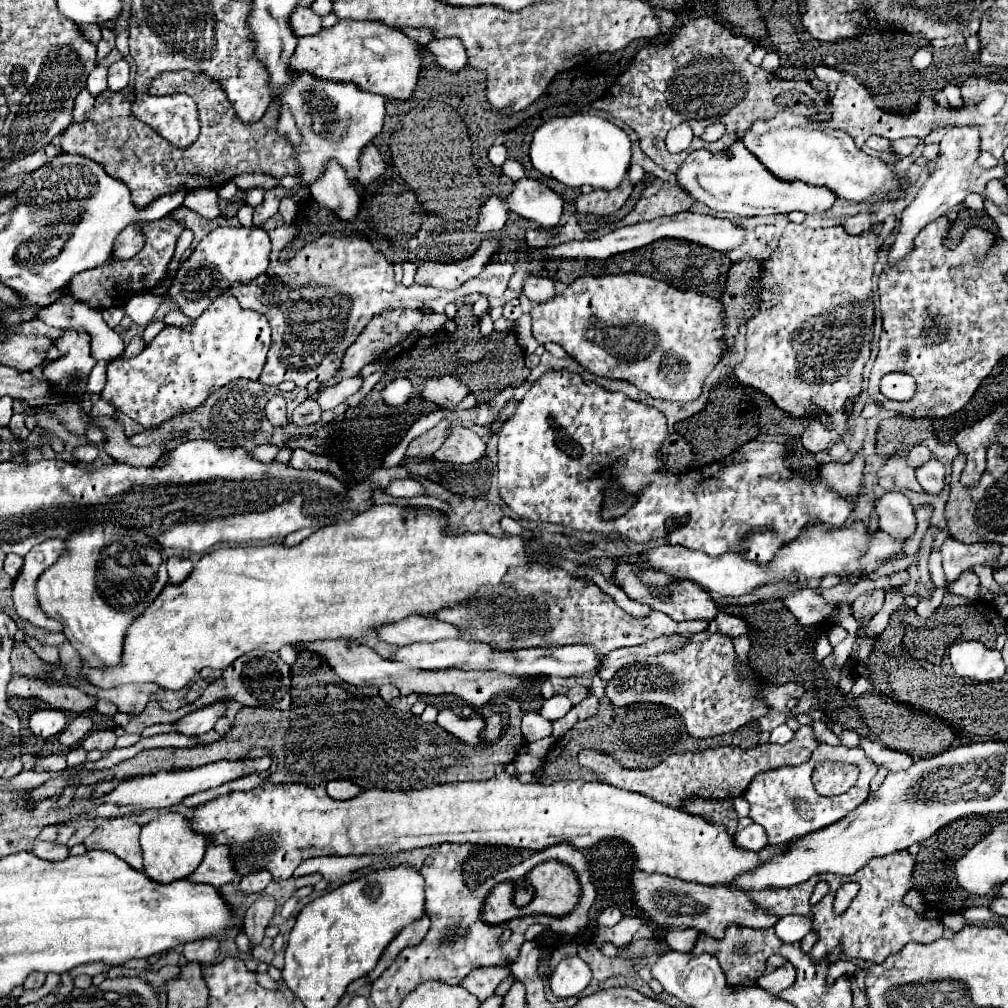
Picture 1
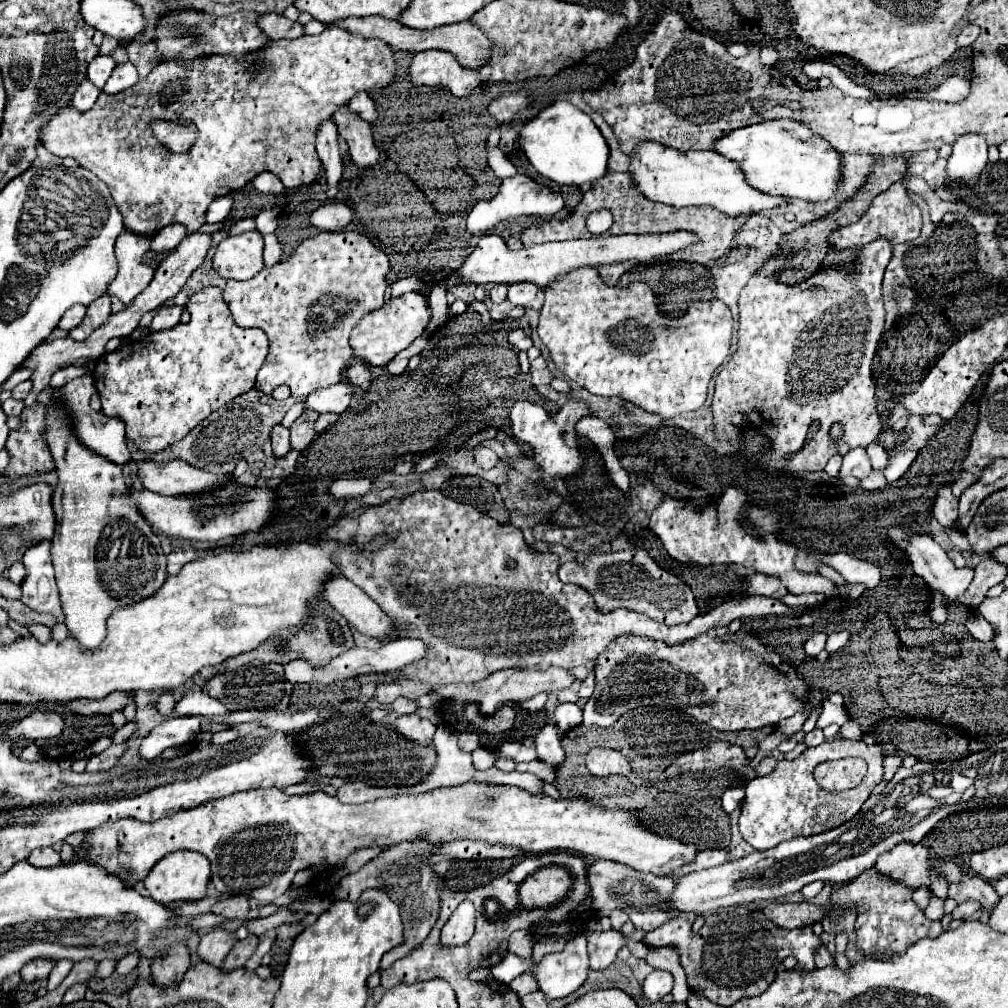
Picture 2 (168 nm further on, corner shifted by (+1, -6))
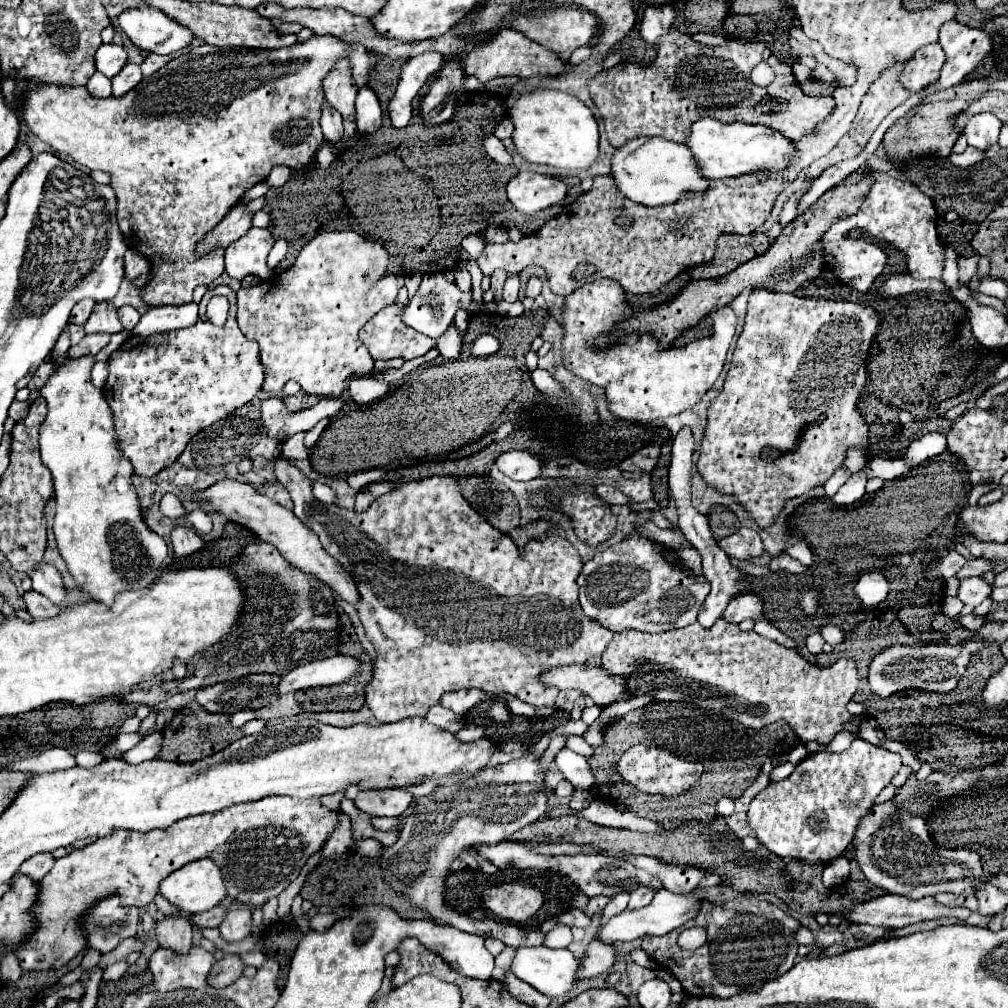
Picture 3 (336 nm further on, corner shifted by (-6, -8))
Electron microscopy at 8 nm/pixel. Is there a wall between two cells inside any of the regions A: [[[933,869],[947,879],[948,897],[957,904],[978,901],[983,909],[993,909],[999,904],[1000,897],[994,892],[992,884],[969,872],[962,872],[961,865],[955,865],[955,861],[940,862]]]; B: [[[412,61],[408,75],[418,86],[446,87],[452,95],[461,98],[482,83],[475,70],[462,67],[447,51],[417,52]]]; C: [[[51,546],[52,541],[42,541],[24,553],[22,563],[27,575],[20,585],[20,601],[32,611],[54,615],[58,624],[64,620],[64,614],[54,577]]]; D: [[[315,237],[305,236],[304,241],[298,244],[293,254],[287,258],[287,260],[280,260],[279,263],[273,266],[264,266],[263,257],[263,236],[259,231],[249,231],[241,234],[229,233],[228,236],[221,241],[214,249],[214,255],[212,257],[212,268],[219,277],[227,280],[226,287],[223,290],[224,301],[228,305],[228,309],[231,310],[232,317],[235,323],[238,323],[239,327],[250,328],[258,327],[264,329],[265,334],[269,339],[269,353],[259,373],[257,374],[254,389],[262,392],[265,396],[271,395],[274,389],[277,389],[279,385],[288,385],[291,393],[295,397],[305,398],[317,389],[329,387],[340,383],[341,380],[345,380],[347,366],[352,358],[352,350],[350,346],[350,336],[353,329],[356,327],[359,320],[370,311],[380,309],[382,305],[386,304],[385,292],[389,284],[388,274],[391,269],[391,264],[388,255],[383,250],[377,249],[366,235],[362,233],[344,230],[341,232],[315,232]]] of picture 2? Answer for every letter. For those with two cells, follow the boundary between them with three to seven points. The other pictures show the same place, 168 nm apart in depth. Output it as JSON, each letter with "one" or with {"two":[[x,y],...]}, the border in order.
{"A":"one","B":"one","C":"one","D":{"two":[[264,266],[246,280],[227,280]]}}

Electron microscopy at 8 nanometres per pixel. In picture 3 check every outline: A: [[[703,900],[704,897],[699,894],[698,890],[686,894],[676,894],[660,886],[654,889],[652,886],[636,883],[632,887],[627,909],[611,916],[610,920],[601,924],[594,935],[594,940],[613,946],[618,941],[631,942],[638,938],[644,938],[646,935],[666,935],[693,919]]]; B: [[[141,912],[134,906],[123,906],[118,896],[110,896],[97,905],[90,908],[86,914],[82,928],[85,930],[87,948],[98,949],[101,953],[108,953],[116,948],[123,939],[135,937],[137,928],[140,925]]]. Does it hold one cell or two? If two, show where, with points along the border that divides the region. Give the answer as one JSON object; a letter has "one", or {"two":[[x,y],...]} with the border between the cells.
{"A":{"two":[[655,889],[650,902],[639,908],[627,908]]},"B":"one"}

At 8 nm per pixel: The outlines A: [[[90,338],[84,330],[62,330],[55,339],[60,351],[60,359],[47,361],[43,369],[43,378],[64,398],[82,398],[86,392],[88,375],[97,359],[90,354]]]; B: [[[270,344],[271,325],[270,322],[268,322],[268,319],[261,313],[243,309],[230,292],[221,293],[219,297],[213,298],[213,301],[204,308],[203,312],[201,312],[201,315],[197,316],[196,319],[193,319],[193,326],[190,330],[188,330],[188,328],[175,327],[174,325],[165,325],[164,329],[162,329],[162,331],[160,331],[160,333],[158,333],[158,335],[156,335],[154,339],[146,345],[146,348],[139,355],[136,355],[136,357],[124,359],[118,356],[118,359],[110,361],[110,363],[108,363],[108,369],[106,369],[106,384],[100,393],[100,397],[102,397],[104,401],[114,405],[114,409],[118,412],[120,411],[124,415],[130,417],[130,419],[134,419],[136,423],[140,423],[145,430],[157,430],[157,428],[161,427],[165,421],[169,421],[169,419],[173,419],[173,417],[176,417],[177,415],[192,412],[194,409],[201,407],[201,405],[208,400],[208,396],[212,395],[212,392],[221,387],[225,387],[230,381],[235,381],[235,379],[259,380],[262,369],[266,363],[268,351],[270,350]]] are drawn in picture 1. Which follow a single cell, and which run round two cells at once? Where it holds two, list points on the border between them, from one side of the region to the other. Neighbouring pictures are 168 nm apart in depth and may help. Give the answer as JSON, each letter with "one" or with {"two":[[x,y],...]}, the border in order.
{"A":"one","B":"one"}

